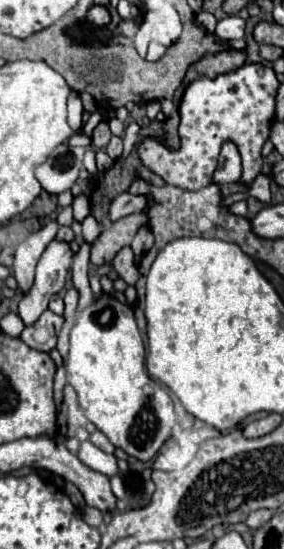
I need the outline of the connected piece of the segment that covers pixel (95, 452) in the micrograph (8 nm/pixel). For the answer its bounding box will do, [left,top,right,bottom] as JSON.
[77,440,119,476]

